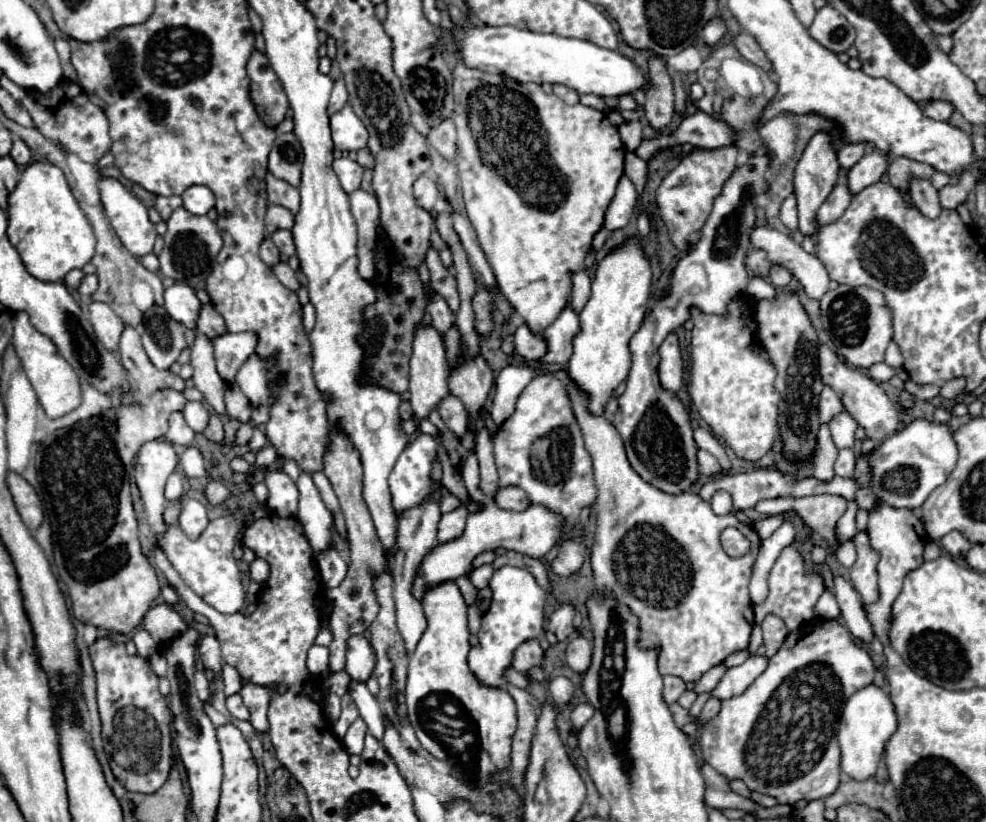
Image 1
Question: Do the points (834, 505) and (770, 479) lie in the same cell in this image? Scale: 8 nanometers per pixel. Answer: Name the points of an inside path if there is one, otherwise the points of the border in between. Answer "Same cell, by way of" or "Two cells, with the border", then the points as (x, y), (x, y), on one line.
Two cells, with the border (755, 509), (755, 506), (758, 503), (762, 503), (763, 500), (795, 499), (819, 494), (839, 495), (848, 501)

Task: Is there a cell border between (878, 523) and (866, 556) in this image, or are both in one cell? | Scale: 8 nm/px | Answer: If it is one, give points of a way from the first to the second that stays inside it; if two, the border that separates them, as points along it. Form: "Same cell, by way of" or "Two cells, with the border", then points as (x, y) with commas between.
Two cells, with the border (864, 605), (874, 604), (880, 598), (880, 585), (878, 583), (877, 570), (878, 563), (880, 560), (880, 554), (871, 546), (866, 531)

